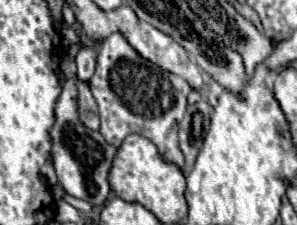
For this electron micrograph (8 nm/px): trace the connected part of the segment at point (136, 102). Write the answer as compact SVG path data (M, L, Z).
M112 33L102 41L98 53L96 73L88 81L92 95L100 109L100 133L108 143L120 147L120 143L132 135L144 135L150 139L166 161L184 169L184 155L178 147L178 123L186 111L186 97L192 87L178 75L168 73L144 59L120 33Z

